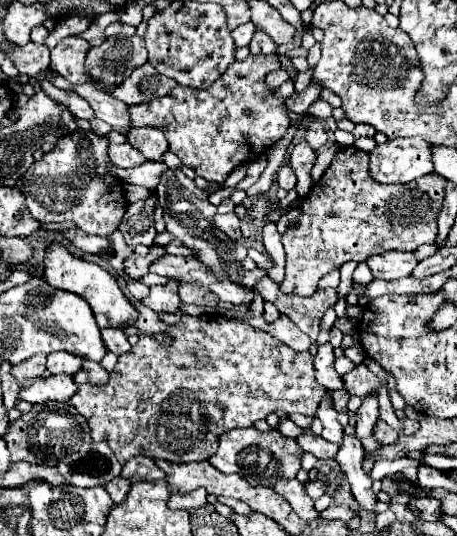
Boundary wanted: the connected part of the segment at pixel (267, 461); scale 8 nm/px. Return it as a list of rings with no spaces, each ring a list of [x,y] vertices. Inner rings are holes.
[[[254,426],[250,428],[236,428],[234,432],[226,432],[222,436],[218,452],[210,456],[210,464],[226,474],[240,474],[244,480],[250,480],[250,484],[264,484],[264,486],[276,486],[280,478],[296,478],[300,470],[300,458],[304,450],[298,446],[296,438],[284,436],[278,428],[272,428],[268,432],[260,432]]]

